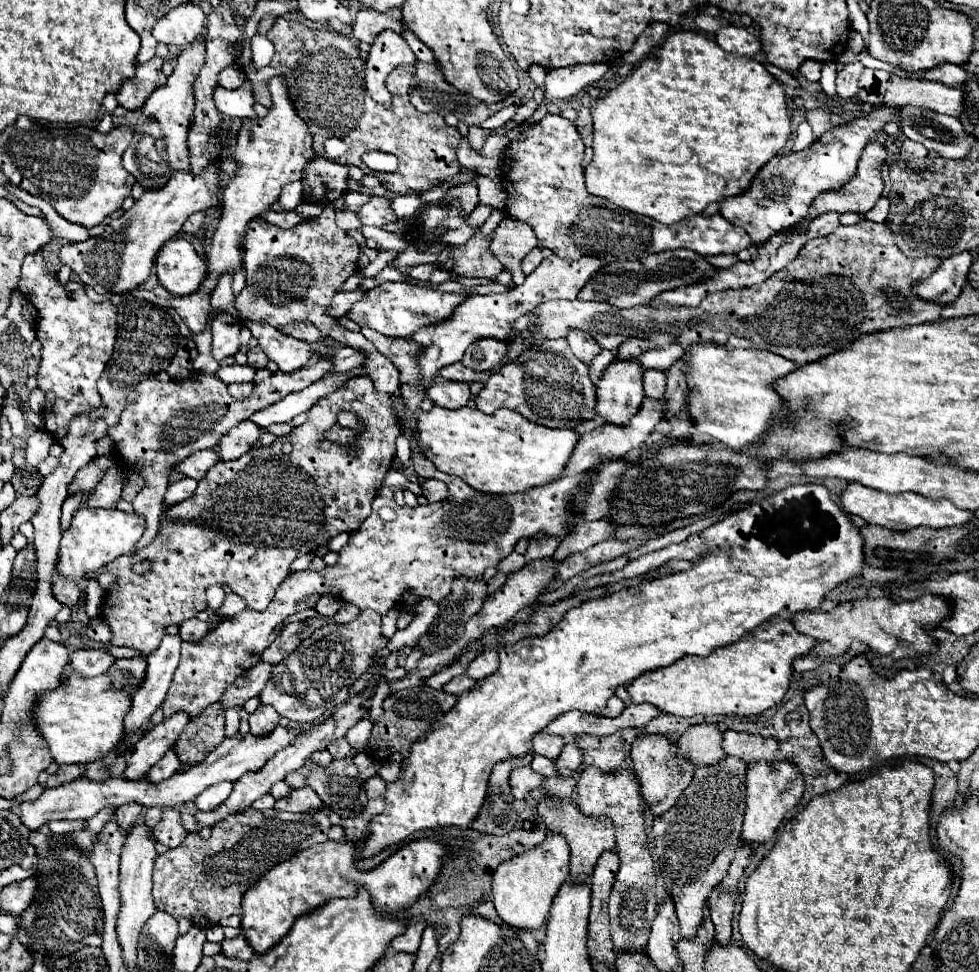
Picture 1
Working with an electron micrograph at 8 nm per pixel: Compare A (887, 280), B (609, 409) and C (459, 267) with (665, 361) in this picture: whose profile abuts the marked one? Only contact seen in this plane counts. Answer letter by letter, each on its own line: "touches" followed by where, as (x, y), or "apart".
A: touches (671, 345)
B: touches (641, 364)
C: apart

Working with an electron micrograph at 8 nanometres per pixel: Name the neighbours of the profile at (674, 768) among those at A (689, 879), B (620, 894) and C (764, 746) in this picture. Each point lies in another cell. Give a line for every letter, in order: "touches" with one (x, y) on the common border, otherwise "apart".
A: touches (680, 794)
B: touches (640, 790)
C: apart

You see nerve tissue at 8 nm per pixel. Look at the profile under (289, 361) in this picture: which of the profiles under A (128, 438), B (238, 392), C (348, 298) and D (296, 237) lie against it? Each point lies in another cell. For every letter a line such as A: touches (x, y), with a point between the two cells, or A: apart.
A: touches (292, 371)
B: apart
C: apart
D: touches (262, 321)

